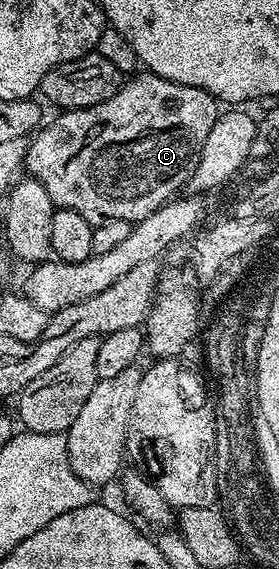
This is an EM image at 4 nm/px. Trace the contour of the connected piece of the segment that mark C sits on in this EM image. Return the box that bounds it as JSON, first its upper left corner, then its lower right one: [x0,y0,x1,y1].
[24,71,219,223]

